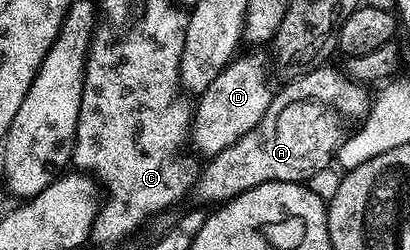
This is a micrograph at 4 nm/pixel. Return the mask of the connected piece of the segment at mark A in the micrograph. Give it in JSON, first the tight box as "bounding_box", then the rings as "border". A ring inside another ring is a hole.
{"bounding_box":[197,68,369,203],"border":[[[327,68],[308,69],[291,79],[280,93],[278,90],[261,123],[249,135],[241,135],[233,147],[225,147],[225,151],[214,154],[208,160],[211,162],[202,166],[197,193],[207,201],[222,203],[266,181],[305,183],[317,171],[328,168],[343,140],[366,116],[369,93],[337,69]]]}

